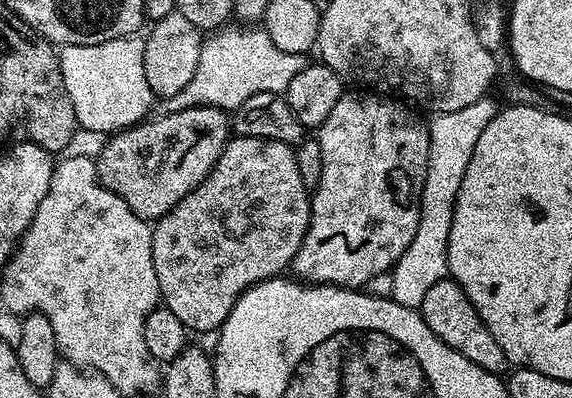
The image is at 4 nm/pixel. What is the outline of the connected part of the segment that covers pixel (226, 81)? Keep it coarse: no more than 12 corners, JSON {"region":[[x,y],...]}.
{"region":[[266,30],[204,37],[175,112],[233,112],[257,92],[283,94],[304,55]]}

